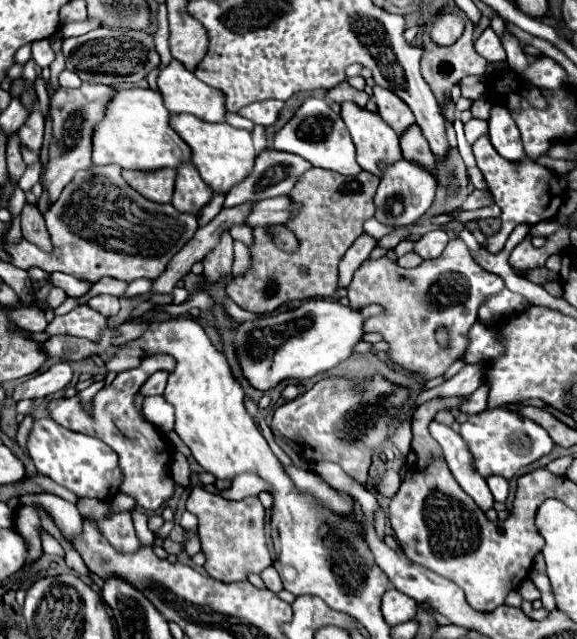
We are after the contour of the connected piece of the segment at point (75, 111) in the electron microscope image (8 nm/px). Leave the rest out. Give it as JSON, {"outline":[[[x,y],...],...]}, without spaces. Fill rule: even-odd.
{"outline":[[[82,83],[80,89],[56,89],[50,93],[50,115],[52,115],[52,141],[48,149],[48,163],[44,165],[42,181],[50,203],[54,203],[62,189],[72,181],[76,171],[92,167],[92,125],[104,115],[106,99],[116,91],[106,85]]]}

